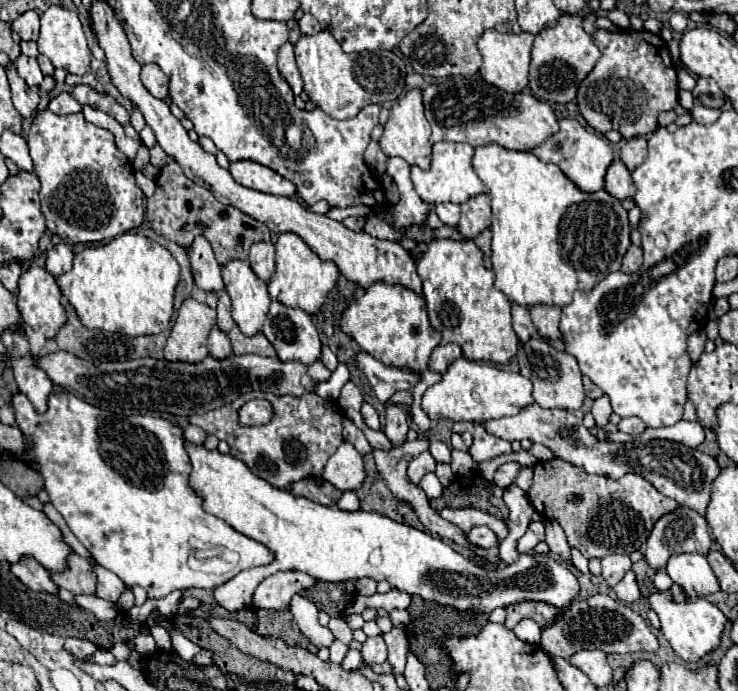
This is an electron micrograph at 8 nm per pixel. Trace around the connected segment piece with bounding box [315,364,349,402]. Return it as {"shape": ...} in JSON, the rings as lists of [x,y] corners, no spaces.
{"shape":[[[339,364],[337,370],[329,376],[327,382],[321,384],[321,388],[315,388],[315,394],[325,398],[325,400],[337,400],[339,398],[339,392],[343,388],[343,384],[349,380],[349,368],[347,364]]]}

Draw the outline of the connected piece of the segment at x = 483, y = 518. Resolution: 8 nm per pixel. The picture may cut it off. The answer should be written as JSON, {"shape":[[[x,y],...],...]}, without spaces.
{"shape":[[[445,508],[441,512],[441,518],[445,518],[451,524],[455,524],[463,532],[469,532],[473,526],[481,526],[483,524],[483,526],[491,528],[501,540],[509,534],[505,521],[496,518],[488,512],[483,512],[483,510],[477,510],[477,508],[459,508],[459,510]]]}

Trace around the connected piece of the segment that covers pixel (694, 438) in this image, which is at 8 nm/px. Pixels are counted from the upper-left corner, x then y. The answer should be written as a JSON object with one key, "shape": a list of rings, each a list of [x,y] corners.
{"shape":[[[681,420],[675,426],[667,426],[667,428],[647,428],[641,436],[627,436],[623,432],[615,432],[615,434],[609,434],[607,440],[613,440],[613,442],[645,440],[647,442],[647,440],[653,440],[653,438],[665,438],[665,440],[673,440],[673,442],[685,444],[689,448],[697,448],[705,440],[705,430],[701,428],[699,422]]]}

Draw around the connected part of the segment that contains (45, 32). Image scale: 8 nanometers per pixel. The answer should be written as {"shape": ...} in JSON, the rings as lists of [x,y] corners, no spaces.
{"shape":[[[49,6],[41,14],[41,34],[39,34],[37,46],[39,46],[39,52],[53,62],[55,68],[63,68],[65,72],[79,74],[79,76],[83,76],[89,70],[91,52],[87,48],[87,40],[85,40],[81,22],[77,18],[77,12],[71,12],[63,6]]]}

